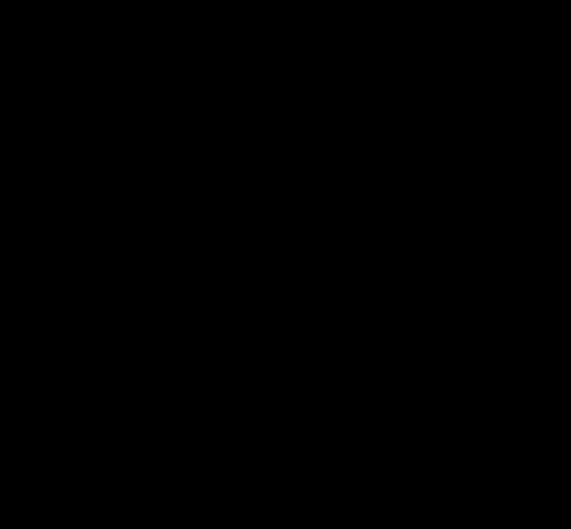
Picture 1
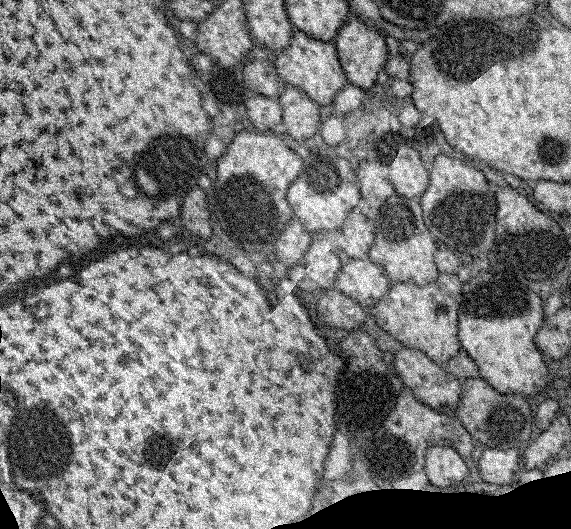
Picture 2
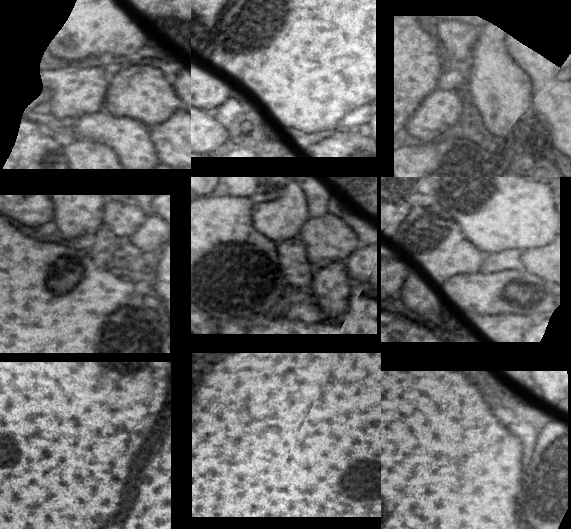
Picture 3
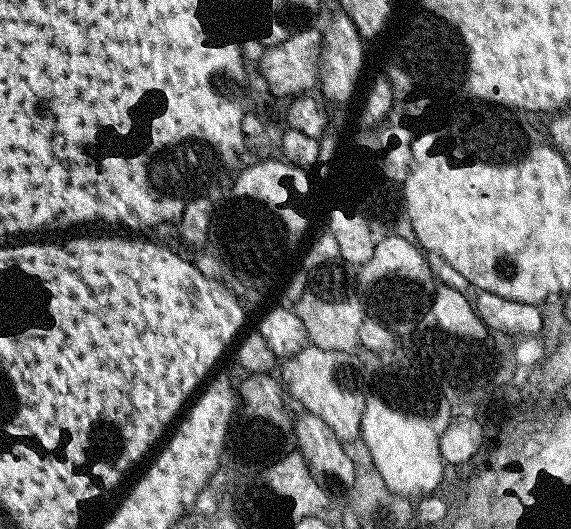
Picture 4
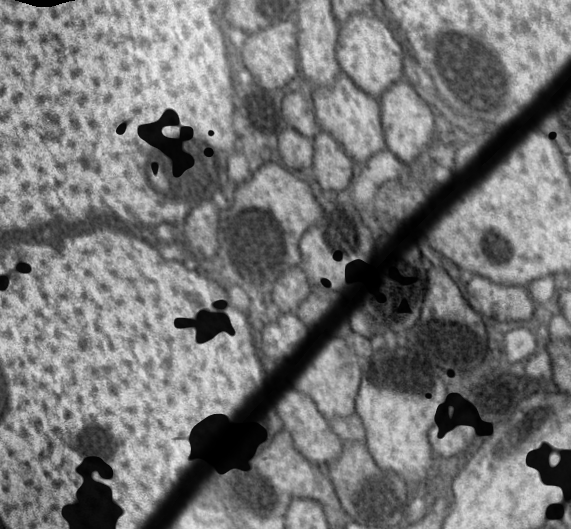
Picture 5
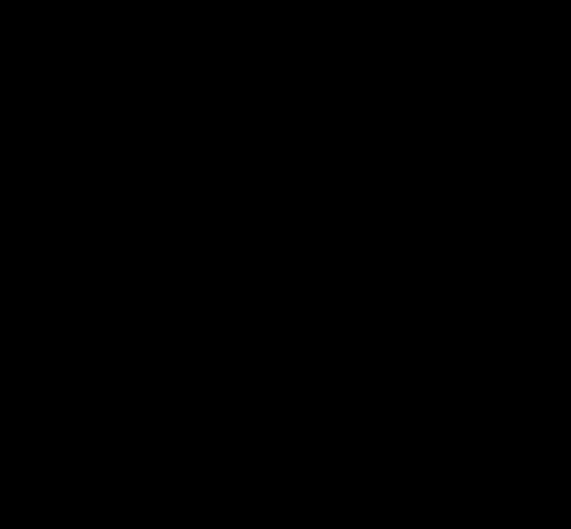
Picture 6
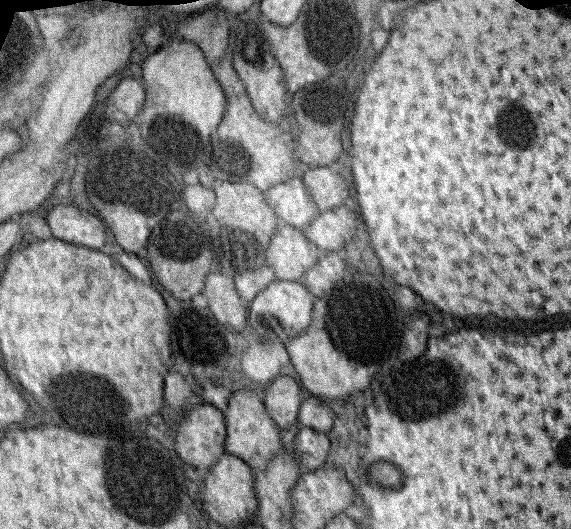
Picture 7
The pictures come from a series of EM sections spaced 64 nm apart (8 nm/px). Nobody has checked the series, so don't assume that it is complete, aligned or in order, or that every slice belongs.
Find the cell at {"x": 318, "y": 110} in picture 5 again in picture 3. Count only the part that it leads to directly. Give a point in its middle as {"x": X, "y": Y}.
{"x": 182, "y": 140}

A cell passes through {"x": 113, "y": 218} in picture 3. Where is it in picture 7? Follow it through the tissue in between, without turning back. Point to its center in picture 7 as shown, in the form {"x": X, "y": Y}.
{"x": 313, "y": 446}

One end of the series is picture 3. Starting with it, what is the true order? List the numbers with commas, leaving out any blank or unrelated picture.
3, 7, 4, 2, 5

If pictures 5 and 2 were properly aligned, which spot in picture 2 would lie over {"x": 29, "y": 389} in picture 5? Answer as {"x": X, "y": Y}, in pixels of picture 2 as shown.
{"x": 87, "y": 422}

